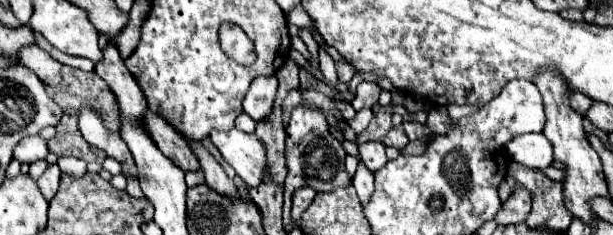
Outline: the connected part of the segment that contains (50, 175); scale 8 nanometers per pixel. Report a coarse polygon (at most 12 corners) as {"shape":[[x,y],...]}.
{"shape":[[49,165],[37,181],[41,193],[51,201],[59,188],[61,172]]}

